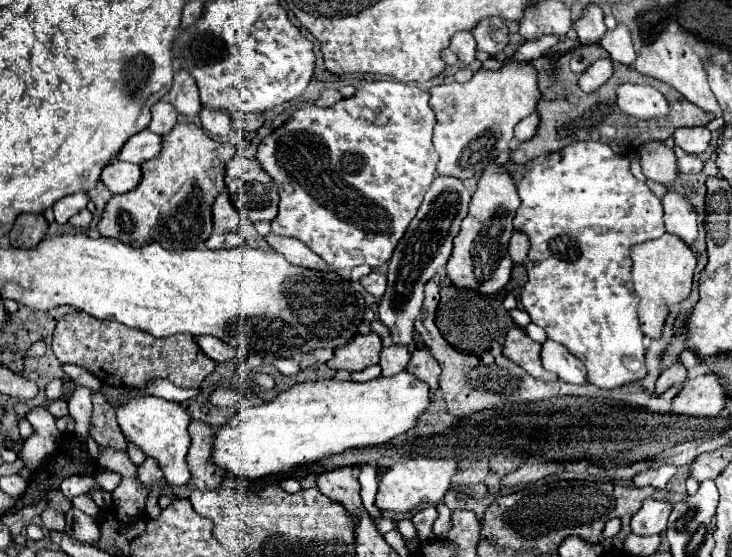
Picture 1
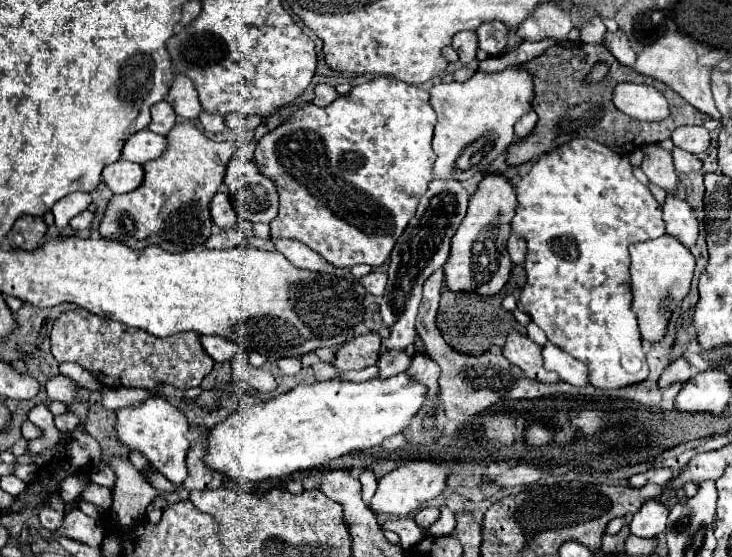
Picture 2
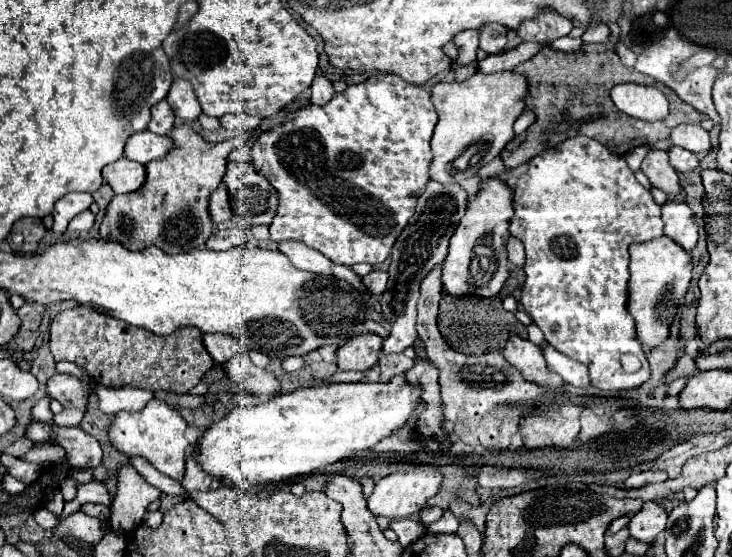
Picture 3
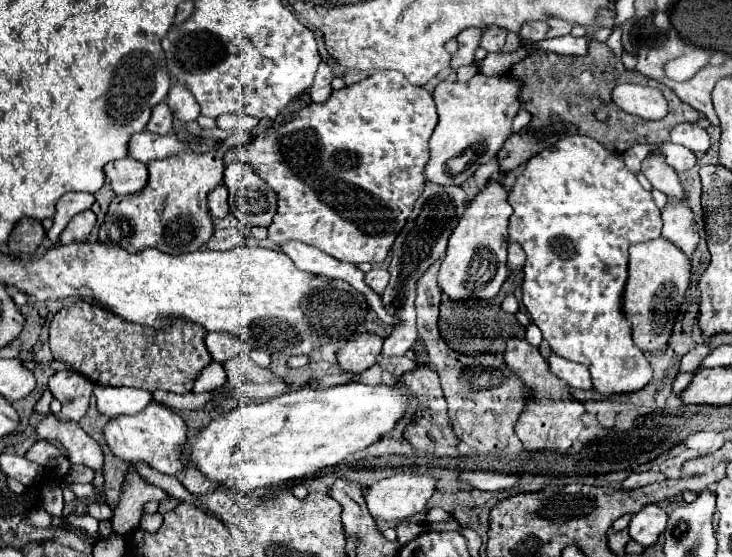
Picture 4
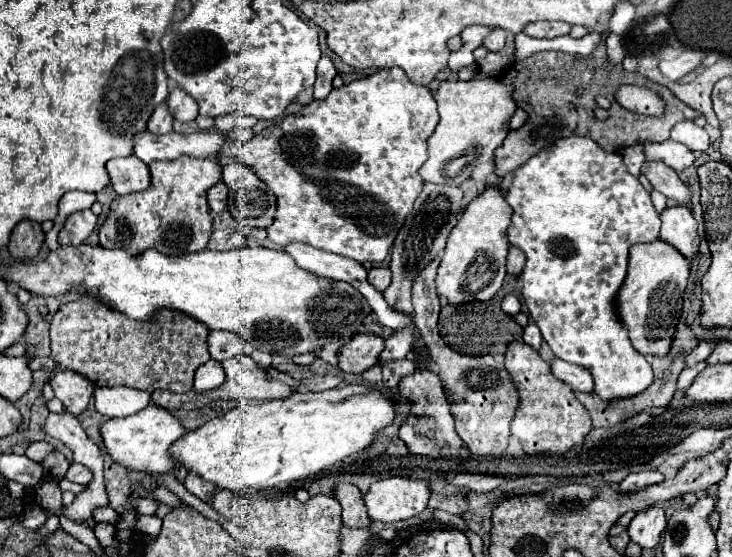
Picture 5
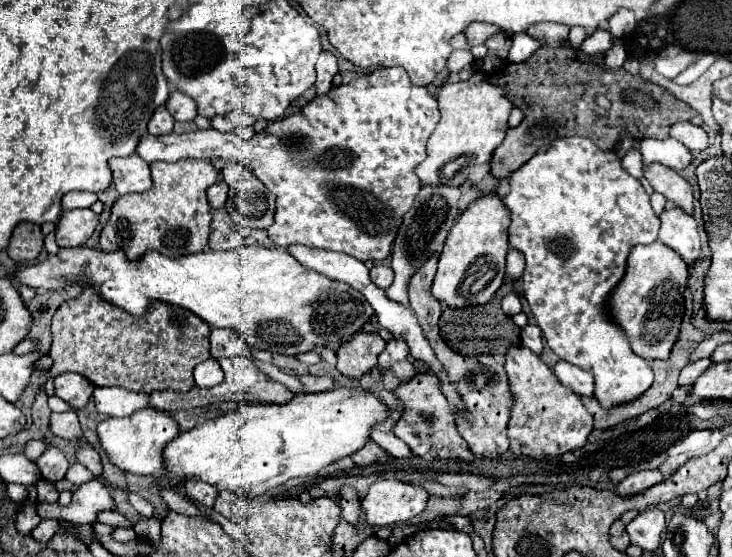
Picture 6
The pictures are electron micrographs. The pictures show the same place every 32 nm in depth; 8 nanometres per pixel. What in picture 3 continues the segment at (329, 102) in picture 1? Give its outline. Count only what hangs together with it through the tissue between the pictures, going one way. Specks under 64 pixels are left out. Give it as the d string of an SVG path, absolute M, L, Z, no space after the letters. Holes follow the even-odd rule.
M318 74L318 78L312 84L312 104L318 104L318 106L328 104L328 100L332 100L332 96L336 94L332 84L322 78L324 78L324 74Z

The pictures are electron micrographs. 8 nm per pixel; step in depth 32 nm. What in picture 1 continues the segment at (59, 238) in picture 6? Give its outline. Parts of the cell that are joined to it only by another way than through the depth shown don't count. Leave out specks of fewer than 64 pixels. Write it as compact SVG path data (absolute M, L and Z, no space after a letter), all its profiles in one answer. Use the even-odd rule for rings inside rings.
M84 208L84 210L80 210L78 214L74 214L74 216L70 218L70 224L72 224L74 228L88 228L90 220L92 220L92 212L90 212L88 208Z

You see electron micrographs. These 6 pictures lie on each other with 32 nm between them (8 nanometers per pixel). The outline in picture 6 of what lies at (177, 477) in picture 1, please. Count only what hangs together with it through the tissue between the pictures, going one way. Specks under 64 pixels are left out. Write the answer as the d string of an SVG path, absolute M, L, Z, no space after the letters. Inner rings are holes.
M152 406L136 410L132 416L126 418L108 418L98 424L98 438L102 442L104 452L108 454L110 462L118 468L134 474L164 474L164 448L176 436L180 436L178 422L164 410L156 410Z

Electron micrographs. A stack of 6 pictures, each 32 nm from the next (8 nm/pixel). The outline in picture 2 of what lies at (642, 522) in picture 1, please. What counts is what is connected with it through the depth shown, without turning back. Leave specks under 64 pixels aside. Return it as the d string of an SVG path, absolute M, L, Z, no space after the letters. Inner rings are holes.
M646 500L636 512L636 516L630 522L630 532L640 538L652 538L664 532L666 518L668 518L668 506L658 500Z

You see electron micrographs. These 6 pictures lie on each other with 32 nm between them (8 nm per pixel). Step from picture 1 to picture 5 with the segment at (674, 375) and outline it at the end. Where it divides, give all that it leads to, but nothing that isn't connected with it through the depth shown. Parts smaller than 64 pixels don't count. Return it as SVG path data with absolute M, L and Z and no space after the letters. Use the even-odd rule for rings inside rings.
M702 340L688 356L686 356L686 362L684 362L684 368L692 368L692 366L696 366L698 362L702 362L702 360L706 360L710 354L712 354L712 350L714 350L714 346L716 344L712 344L712 342L706 342L706 340Z

